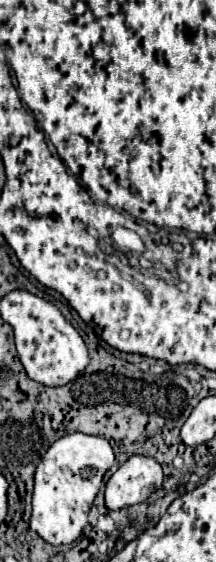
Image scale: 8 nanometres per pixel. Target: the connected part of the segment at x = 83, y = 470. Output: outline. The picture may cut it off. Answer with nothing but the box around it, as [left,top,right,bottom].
[30,432,114,544]

